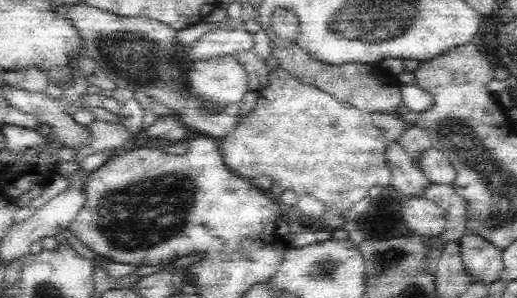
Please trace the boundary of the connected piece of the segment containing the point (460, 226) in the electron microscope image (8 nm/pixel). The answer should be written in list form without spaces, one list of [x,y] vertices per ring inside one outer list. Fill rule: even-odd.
[[[430,183],[425,188],[424,197],[438,204],[446,214],[445,230],[437,236],[437,240],[443,244],[458,241],[467,232],[467,201],[451,184]]]

